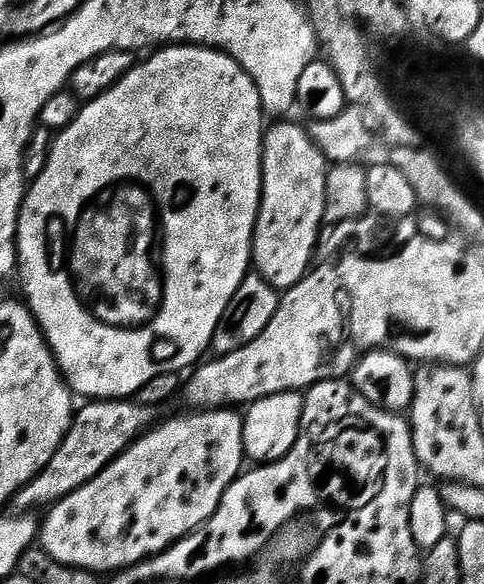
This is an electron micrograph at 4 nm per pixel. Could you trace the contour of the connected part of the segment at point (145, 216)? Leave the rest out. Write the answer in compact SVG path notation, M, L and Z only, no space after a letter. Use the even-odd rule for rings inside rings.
M165 45L154 50L150 55L153 56L143 60L142 63L141 60L134 62L132 69L115 86L107 89L99 97L88 100L78 110L77 116L71 121L71 125L67 125L61 131L56 132L49 148L47 165L43 169L43 173L39 173L39 177L28 184L17 222L17 271L19 272L19 279L21 275L22 285L25 286L24 302L32 311L33 316L37 318L37 323L41 327L42 333L45 334L45 339L49 342L53 355L57 358L57 366L60 367L70 391L78 396L86 395L84 398L89 401L125 401L140 393L143 385L147 385L147 381L155 381L155 377L159 377L163 373L171 373L172 371L181 373L184 372L184 367L190 366L189 368L192 368L194 365L200 364L203 359L201 354L212 348L215 329L219 329L235 293L239 293L243 281L251 273L253 234L257 224L257 214L261 208L261 158L265 152L265 132L267 130L267 116L261 106L259 89L253 78L232 57L221 51L214 51L211 47Z

